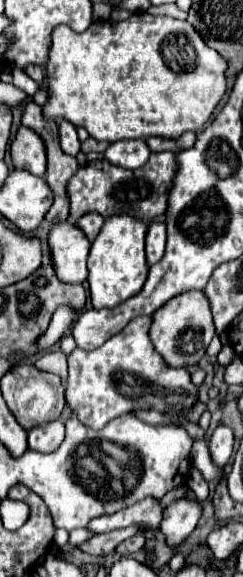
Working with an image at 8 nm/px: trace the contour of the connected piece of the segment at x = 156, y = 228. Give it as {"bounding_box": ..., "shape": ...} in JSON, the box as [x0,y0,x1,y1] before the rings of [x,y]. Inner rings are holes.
{"bounding_box":[146,223,166,265],"shape":[[[150,223],[148,235],[146,235],[148,265],[154,265],[164,257],[164,247],[166,247],[166,225],[164,223]]]}

